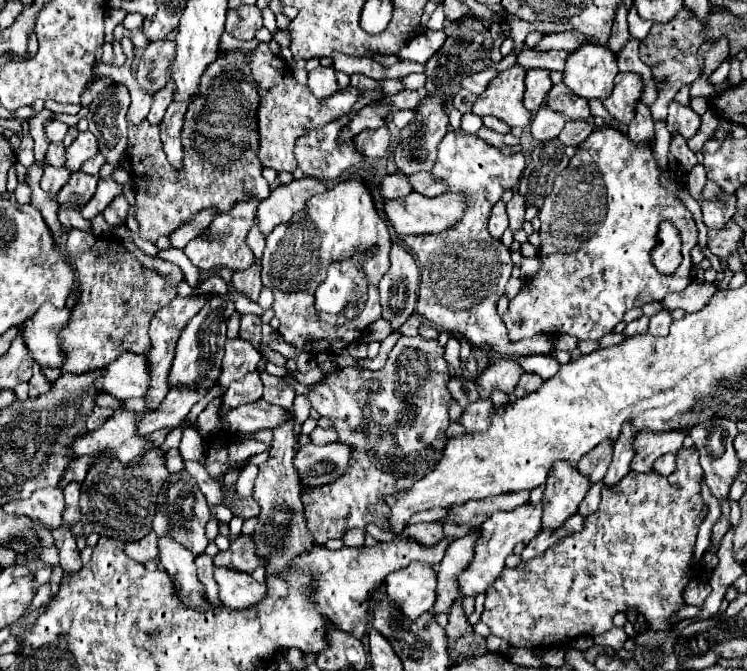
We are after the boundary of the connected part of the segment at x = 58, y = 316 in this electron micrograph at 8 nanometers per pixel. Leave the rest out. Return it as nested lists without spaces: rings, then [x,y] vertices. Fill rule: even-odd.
[[[43,304],[29,320],[19,326],[23,342],[31,352],[31,358],[41,366],[59,368],[63,364],[63,352],[59,352],[59,330],[67,324],[71,312],[67,308],[51,308]]]

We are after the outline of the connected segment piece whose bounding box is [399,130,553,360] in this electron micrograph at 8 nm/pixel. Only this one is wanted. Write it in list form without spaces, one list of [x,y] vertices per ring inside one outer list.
[[[461,130],[457,132],[449,132],[441,144],[439,144],[439,152],[437,152],[437,160],[435,166],[431,170],[431,176],[435,180],[441,180],[443,184],[447,184],[449,192],[457,192],[463,194],[467,206],[465,212],[461,216],[459,222],[455,222],[451,228],[437,232],[437,234],[423,234],[423,236],[401,236],[399,240],[417,256],[417,264],[421,270],[421,290],[419,290],[419,300],[417,300],[417,314],[423,316],[427,322],[435,324],[441,330],[459,330],[471,344],[475,346],[483,346],[489,344],[491,352],[483,352],[489,358],[499,358],[499,356],[509,356],[509,358],[519,358],[519,356],[529,356],[529,354],[549,354],[553,350],[551,338],[547,334],[539,334],[533,336],[531,340],[519,340],[517,344],[509,342],[507,338],[507,328],[501,320],[501,316],[497,314],[497,300],[503,296],[505,292],[505,284],[511,278],[511,252],[509,248],[505,248],[501,244],[501,240],[493,238],[487,232],[487,218],[491,208],[501,200],[503,192],[507,188],[515,188],[519,184],[519,176],[525,168],[525,158],[523,154],[515,154],[515,156],[503,156],[499,152],[499,148],[479,140],[473,134],[465,134]]]

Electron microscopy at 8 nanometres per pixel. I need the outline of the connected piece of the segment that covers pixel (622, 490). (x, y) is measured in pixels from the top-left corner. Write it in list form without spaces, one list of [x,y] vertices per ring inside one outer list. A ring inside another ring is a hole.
[[[681,448],[677,452],[677,470],[669,476],[661,476],[657,472],[647,472],[647,474],[637,474],[637,472],[629,472],[617,486],[615,486],[615,492],[607,492],[603,488],[601,492],[601,506],[597,512],[589,514],[585,518],[585,528],[581,532],[573,532],[569,534],[567,538],[559,540],[555,546],[551,546],[541,558],[533,558],[529,562],[523,562],[515,568],[505,568],[501,572],[501,576],[491,584],[491,588],[487,588],[487,598],[485,598],[485,610],[481,614],[481,620],[491,628],[491,634],[507,640],[513,648],[527,648],[527,650],[533,650],[533,648],[543,648],[547,644],[567,644],[571,640],[575,640],[577,636],[581,634],[591,634],[591,636],[597,636],[597,634],[603,634],[607,632],[611,626],[613,626],[613,616],[617,612],[627,612],[627,610],[637,610],[641,612],[647,622],[651,624],[651,628],[655,630],[669,630],[669,616],[683,606],[683,598],[681,598],[681,592],[685,590],[685,586],[689,584],[689,568],[691,568],[691,558],[693,558],[693,548],[695,548],[695,536],[697,536],[697,530],[699,530],[699,524],[703,522],[703,518],[707,516],[707,504],[703,502],[703,496],[701,496],[701,484],[703,484],[703,470],[701,470],[701,464],[699,464],[699,452],[697,448]]]

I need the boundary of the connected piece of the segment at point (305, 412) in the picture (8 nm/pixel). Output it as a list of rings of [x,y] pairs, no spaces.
[[[297,395],[292,406],[293,414],[295,414],[295,428],[297,432],[301,432],[301,424],[309,418],[311,412],[311,402],[306,395]]]

